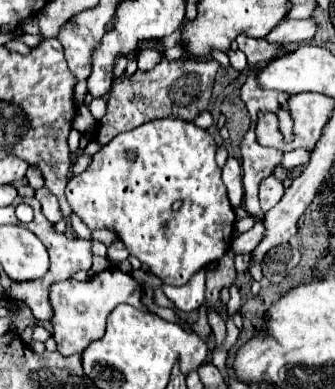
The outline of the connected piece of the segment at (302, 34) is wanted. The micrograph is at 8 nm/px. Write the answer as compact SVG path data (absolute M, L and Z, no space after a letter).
M308 18L308 20L282 20L266 36L266 40L276 46L288 46L288 44L310 42L314 34L316 34L316 24L312 18Z

